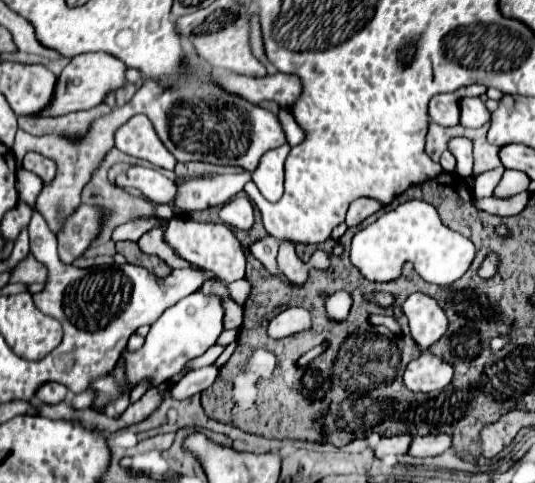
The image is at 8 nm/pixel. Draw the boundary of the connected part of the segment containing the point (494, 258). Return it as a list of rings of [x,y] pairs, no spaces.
[[[488,253],[488,255],[484,257],[484,261],[480,263],[480,267],[478,267],[478,277],[482,277],[482,279],[494,277],[494,275],[498,273],[498,265],[500,265],[498,253]]]

